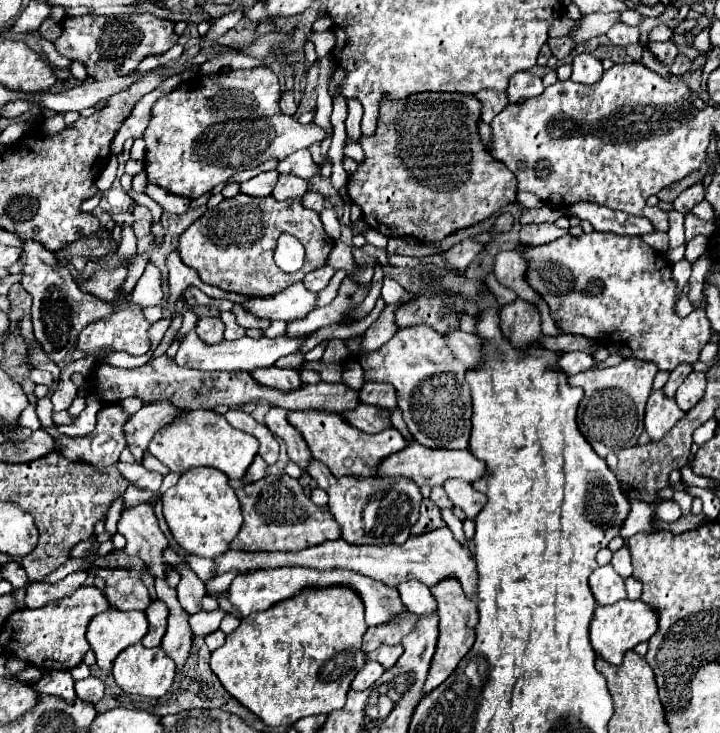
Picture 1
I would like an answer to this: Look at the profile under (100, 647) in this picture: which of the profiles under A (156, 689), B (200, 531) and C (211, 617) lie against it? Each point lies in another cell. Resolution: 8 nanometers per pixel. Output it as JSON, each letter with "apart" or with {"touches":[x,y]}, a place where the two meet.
{"A":{"touches":[122,652]},"B":"apart","C":"apart"}

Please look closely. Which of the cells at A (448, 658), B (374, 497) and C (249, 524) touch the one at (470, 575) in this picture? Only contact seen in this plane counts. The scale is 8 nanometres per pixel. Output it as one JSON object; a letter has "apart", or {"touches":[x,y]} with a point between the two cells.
{"A":{"touches":[459,584]},"B":{"touches":[373,544]},"C":{"touches":[284,551]}}

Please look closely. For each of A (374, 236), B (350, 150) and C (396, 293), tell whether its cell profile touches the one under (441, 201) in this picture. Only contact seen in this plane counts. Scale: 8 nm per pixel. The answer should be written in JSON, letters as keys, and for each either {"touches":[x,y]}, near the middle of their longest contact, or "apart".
{"A":{"touches":[379,232]},"B":{"touches":[364,152]},"C":"apart"}

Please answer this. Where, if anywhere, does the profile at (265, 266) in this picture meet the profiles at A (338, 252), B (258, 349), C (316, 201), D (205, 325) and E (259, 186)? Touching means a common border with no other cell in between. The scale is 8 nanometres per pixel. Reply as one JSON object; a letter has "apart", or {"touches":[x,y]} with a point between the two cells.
{"A":{"touches":[330,251]},"B":"apart","C":{"touches":[308,208]},"D":"apart","E":{"touches":[254,196]}}

